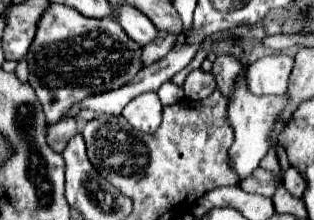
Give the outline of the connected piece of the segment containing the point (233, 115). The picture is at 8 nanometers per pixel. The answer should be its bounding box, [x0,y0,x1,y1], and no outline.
[228,65,286,179]

